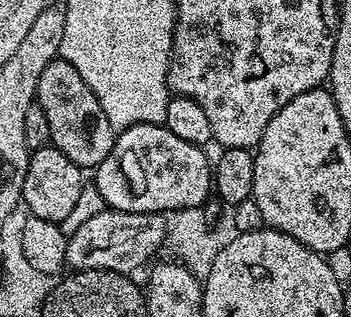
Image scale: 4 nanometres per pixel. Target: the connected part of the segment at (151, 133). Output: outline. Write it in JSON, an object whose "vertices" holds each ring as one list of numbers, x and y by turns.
{"vertices":[[141,123,117,132,114,144,93,172,92,185,100,193,103,204,117,211,134,214,169,213,189,207,201,208,205,199,212,195,212,159,206,156,203,148,192,145,192,141,183,141,176,137,165,125,160,123]]}

